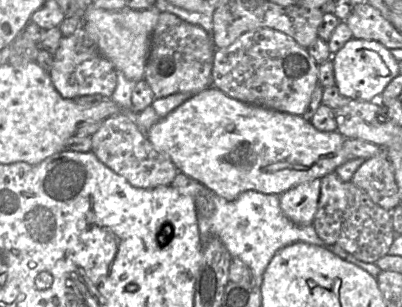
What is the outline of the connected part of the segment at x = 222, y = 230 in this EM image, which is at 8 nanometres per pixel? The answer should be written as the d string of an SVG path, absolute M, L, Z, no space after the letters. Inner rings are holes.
M245 191L235 200L227 201L213 195L214 209L209 217L197 217L200 242L206 242L210 237L219 238L232 257L243 261L251 270L254 281L258 287L261 285L262 275L274 254L281 248L295 243L306 242L321 246L340 258L354 263L368 273L377 277L381 269L374 262L365 262L357 259L338 245L322 240L316 233L314 226L298 225L293 223L280 207L279 195L264 194L257 191Z

